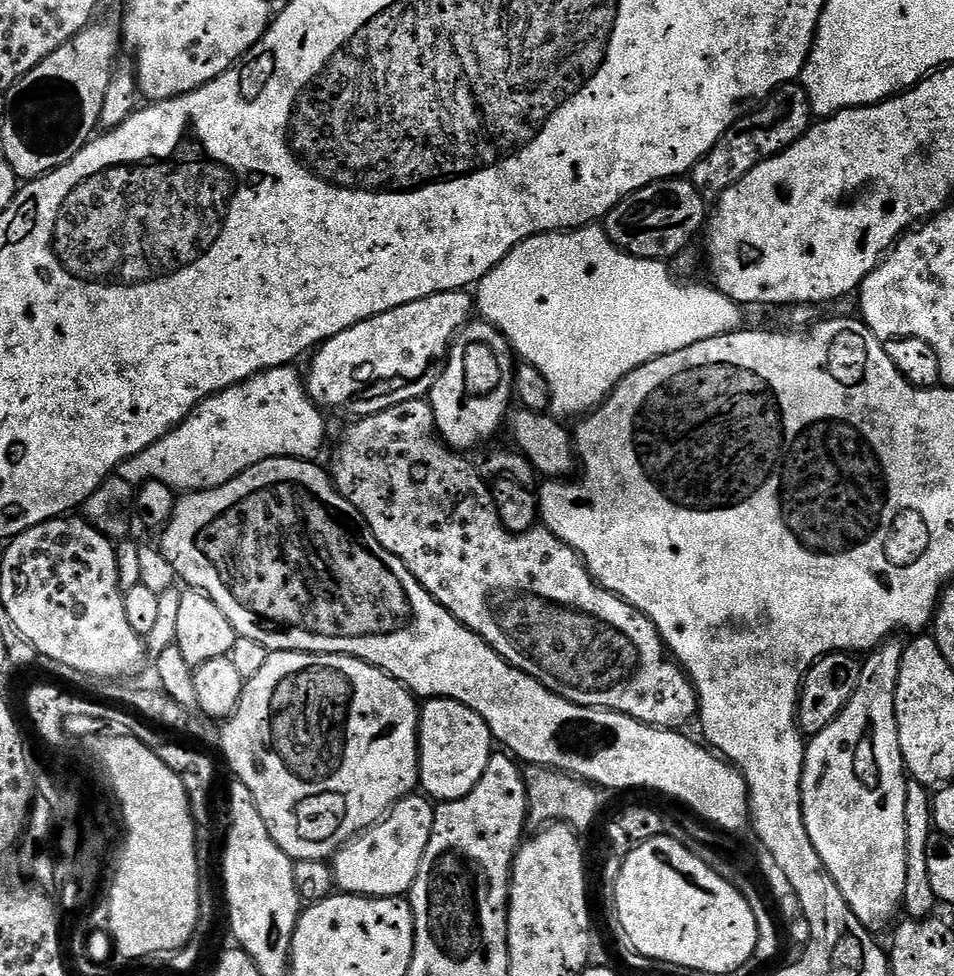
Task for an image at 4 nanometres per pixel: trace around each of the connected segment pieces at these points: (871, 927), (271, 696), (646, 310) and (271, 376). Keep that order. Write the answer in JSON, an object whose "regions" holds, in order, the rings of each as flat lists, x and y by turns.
{"regions":[[[889,638,863,657,858,686,846,706,804,749,804,773,800,783,806,834,826,862,826,870,838,882,842,898,854,910,858,922,873,934,891,925,901,911,906,890,906,790,910,783,898,742,896,691,905,641]],[[274,652,266,658,266,666,246,681,244,693,238,702,236,712,219,725,219,751,224,751,224,760,232,767,235,779,250,790,258,806,258,814,270,830,270,838,291,860,328,860,348,841,359,836,387,816,398,801,415,793,420,782,420,709,417,697,409,692,394,677,387,676,381,668,367,664,353,656,333,656,318,652]],[[603,227,573,228,570,232,544,232,541,236,526,238,514,250,510,250,510,254,506,254,506,258,502,258,502,262,498,262,498,266,494,266,494,270,490,270,490,274,483,276,474,288,474,308,479,319,483,320,485,324,494,326,506,337,513,353,523,363,535,366,546,377,546,382,552,391,551,415,568,422,571,416,583,418,595,408,599,408,618,386,618,382,622,382,622,378,626,378,631,372,638,370,638,366,642,366,654,358,662,358,666,354,686,350,686,346,694,346,694,342,702,342,706,338,715,336,725,336,727,332,737,331,743,325,740,323,744,320,745,309,726,294,722,294,715,286,709,286,707,283,705,283,706,285,683,284,682,281,676,279,680,278,665,261,643,260,614,246]],[[289,366,286,368,271,368,265,372,256,372,249,380,238,382,234,386,230,386,226,390,216,392,210,398,206,398,201,402,186,419,181,422,174,430,169,432,160,439,154,446,150,446,146,450,142,450,142,454,134,454,134,458,124,460,118,465,115,475,121,476,126,482,130,482,133,486,139,486,150,482,166,482,166,486,176,489,177,493,187,494,190,492,202,492,206,488,220,488,226,482,230,482,238,474,242,474,250,466,254,466,263,460,312,460,320,452,320,447,324,444,324,416,320,405,315,404,308,397,308,389,306,380,303,375,296,373,295,367]]]}

